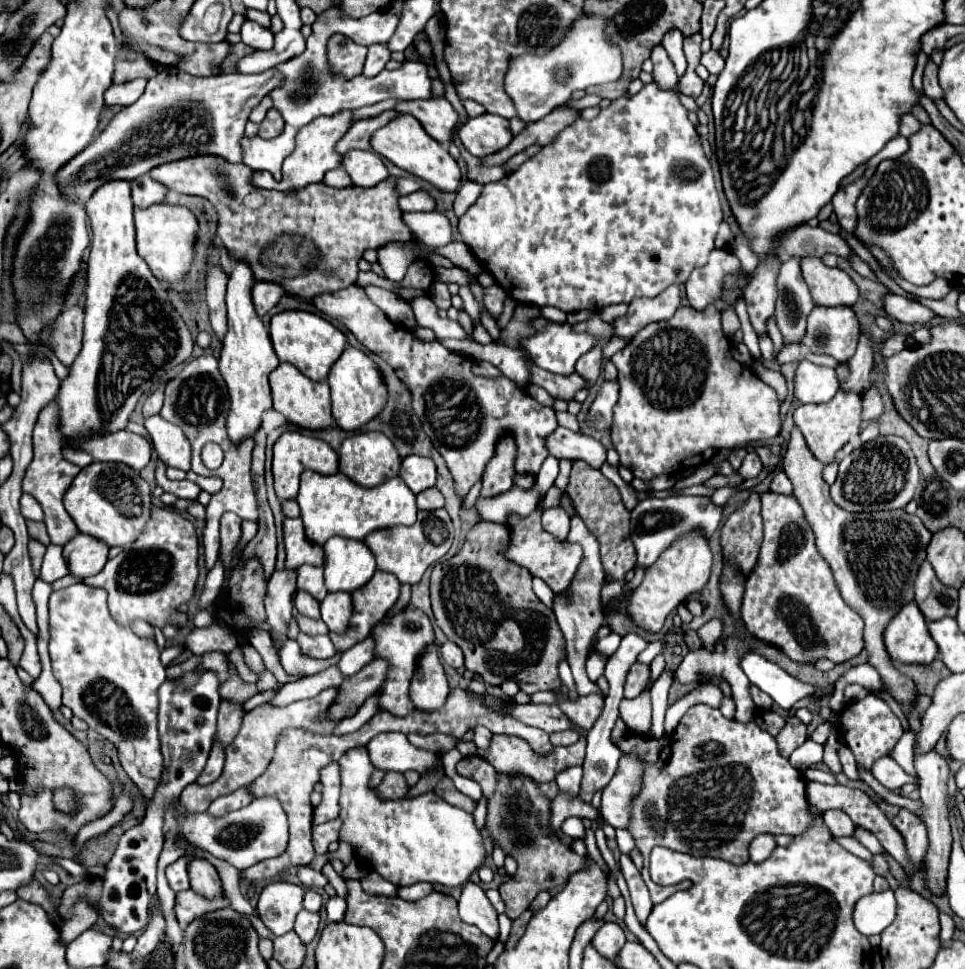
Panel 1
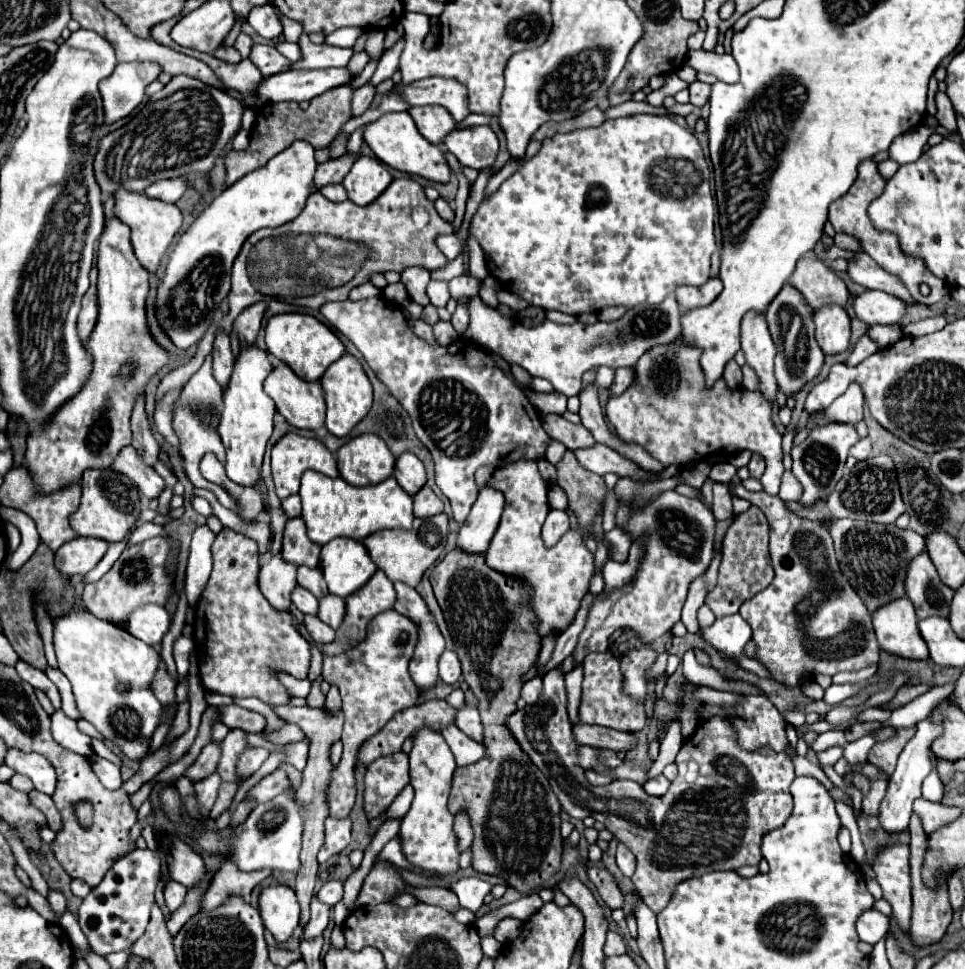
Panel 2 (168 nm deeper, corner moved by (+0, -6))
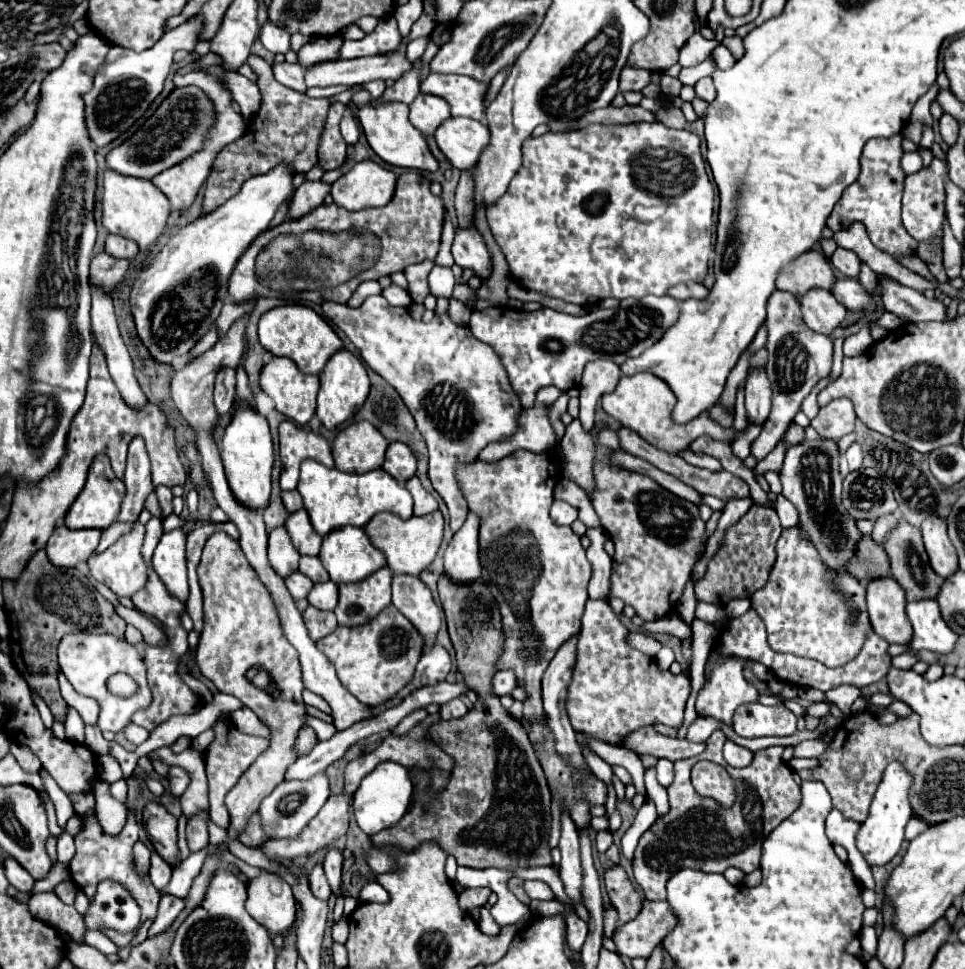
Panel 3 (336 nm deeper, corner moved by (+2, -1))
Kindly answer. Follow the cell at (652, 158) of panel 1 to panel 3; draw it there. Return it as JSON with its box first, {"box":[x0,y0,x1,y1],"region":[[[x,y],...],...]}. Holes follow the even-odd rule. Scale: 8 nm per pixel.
{"box":[486,122,714,306],"region":[[[660,122],[652,124],[610,124],[610,126],[586,126],[572,132],[546,132],[538,138],[528,138],[522,146],[522,168],[512,178],[508,192],[498,198],[494,208],[486,210],[490,230],[496,244],[502,248],[512,278],[528,288],[542,294],[562,298],[580,306],[596,306],[604,298],[642,298],[648,294],[664,296],[666,290],[680,282],[702,282],[708,272],[708,258],[712,252],[712,220],[714,220],[714,188],[706,174],[706,164],[700,154],[700,138],[690,130],[672,130]]]}

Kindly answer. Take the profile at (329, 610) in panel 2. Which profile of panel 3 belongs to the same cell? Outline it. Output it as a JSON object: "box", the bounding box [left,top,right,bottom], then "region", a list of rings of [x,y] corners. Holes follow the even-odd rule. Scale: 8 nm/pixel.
{"box":[308,580,338,610],"region":[[[332,580],[314,584],[308,592],[308,602],[320,610],[334,610],[338,604],[338,586]]]}

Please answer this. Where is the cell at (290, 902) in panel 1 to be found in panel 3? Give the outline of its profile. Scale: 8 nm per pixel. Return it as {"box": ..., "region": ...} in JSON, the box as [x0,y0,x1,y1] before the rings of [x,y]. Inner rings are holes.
{"box":[246,870,296,934],"region":[[[266,870],[248,882],[246,908],[272,934],[288,930],[296,920],[296,902],[290,884]]]}

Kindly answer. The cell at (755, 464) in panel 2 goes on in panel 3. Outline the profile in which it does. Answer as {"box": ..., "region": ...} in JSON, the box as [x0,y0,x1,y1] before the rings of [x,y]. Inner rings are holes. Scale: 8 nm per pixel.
{"box":[752,290,834,460],"region":[[[776,290],[770,296],[766,326],[768,326],[766,348],[770,348],[770,360],[766,366],[766,374],[772,384],[772,410],[770,410],[770,416],[768,416],[760,436],[752,444],[752,456],[756,456],[758,460],[762,460],[766,454],[770,454],[774,450],[774,446],[780,442],[780,438],[792,424],[796,412],[800,410],[802,400],[810,394],[812,386],[830,374],[832,354],[834,354],[832,338],[816,334],[810,328],[806,328],[802,314],[798,310],[798,300],[792,294]]]}

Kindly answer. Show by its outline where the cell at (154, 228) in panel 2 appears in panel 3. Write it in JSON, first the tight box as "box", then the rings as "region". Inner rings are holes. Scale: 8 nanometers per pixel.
{"box":[100,168,170,250],"region":[[[106,168],[106,172],[104,172],[100,206],[102,206],[100,222],[104,224],[104,228],[112,234],[122,234],[126,238],[136,240],[140,250],[148,248],[150,244],[154,244],[158,240],[158,236],[162,234],[162,230],[166,226],[168,214],[170,214],[170,204],[168,204],[166,196],[158,188],[154,188],[154,184],[150,180],[124,176],[110,168]]]}

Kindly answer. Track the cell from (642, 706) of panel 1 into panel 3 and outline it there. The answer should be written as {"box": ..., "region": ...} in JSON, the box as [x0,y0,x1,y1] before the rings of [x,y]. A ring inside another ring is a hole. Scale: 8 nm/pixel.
{"box":[644,768,668,816],"region":[[[648,768],[644,780],[646,780],[648,796],[652,798],[652,802],[654,802],[654,806],[656,806],[656,814],[658,814],[658,816],[668,814],[668,794],[666,794],[666,790],[658,784],[658,780],[656,780],[656,770],[654,770],[654,768]]]}

